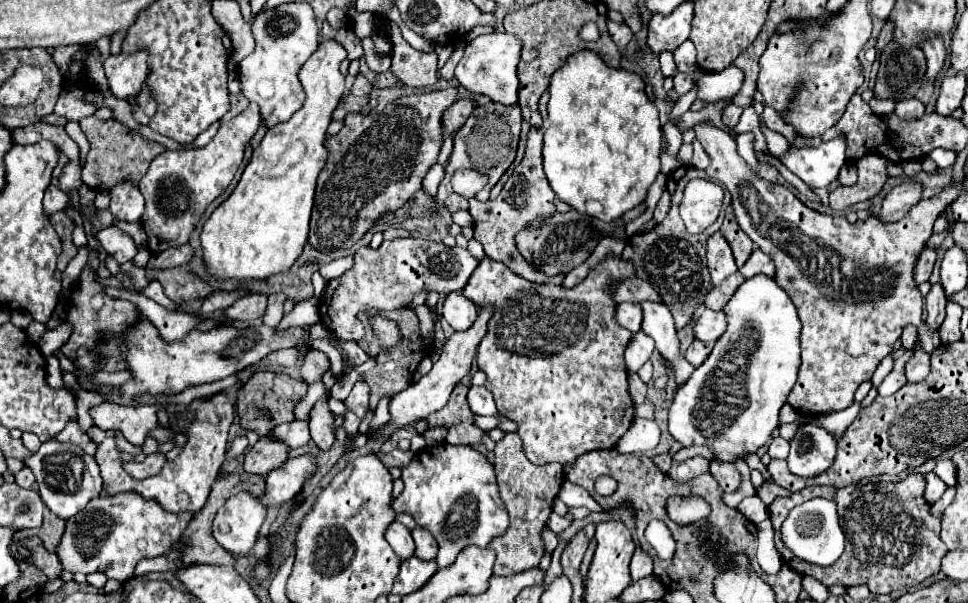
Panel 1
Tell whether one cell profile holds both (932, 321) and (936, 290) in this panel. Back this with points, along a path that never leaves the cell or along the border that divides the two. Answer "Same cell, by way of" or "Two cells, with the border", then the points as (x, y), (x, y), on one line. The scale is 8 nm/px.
Same cell, by way of (934, 306)

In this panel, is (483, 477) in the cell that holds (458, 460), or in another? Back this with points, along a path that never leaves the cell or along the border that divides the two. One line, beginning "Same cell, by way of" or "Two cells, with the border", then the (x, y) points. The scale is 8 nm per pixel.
Same cell, by way of (469, 474)

